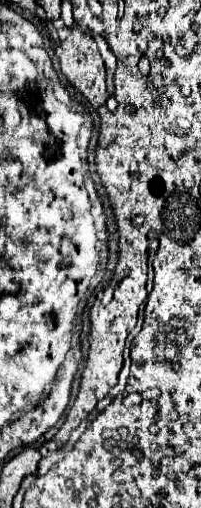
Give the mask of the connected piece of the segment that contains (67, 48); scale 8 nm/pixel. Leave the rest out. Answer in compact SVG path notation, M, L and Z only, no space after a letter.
M68 29L68 41L56 49L64 77L90 101L94 109L106 105L106 65L94 37Z

